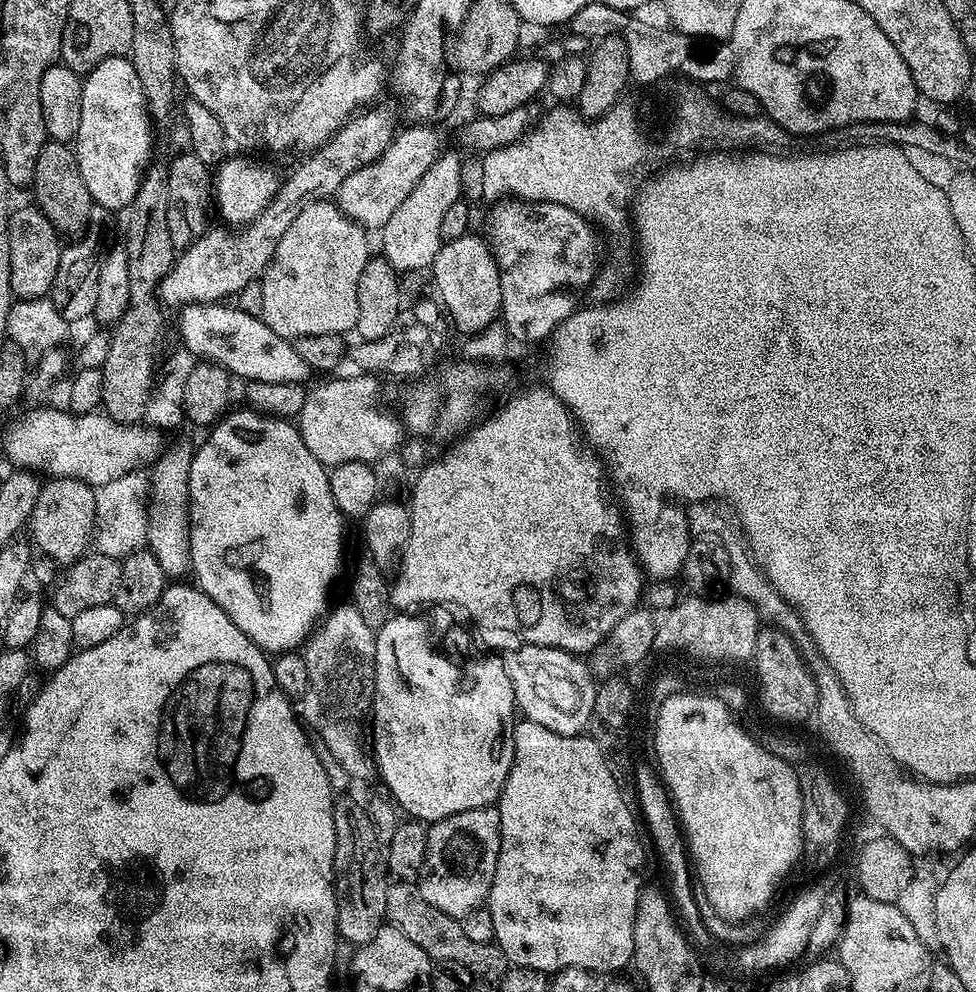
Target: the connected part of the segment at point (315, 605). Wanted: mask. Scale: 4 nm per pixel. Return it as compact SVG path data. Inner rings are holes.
M244 406L241 412L229 411L227 415L219 419L210 428L208 437L201 448L197 447L192 453L192 461L189 470L189 552L192 555L191 571L196 574L195 583L201 593L207 596L211 603L228 615L266 654L279 654L299 649L304 641L313 635L318 621L329 611L328 591L340 572L340 563L344 560L344 524L346 517L334 506L334 498L330 494L330 482L328 481L329 469L306 450L306 442L302 442L300 429L295 423L284 418L265 416L263 412Z

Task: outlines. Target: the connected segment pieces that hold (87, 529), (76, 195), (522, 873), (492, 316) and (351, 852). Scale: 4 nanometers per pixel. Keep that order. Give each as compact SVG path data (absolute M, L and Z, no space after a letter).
M52 478L47 482L49 484L45 483L40 489L38 502L34 502L30 540L49 561L60 566L71 566L89 551L88 543L93 543L98 528L96 488L74 478Z
M49 139L44 145L38 157L37 172L30 192L36 195L35 207L39 208L42 214L46 214L46 218L50 218L61 237L79 237L87 228L88 218L94 207L92 195L90 190L86 190L86 182L82 182L75 151L65 141Z
M521 719L519 723L512 729L512 765L508 771L508 777L504 783L504 788L500 791L498 807L500 810L500 853L498 854L498 862L494 870L494 882L490 886L490 894L488 895L487 908L494 918L494 934L496 935L495 943L500 945L500 949L504 951L505 956L513 965L522 968L533 968L535 972L545 974L555 974L562 968L587 968L588 971L597 974L605 974L604 972L612 972L608 974L616 974L619 968L624 968L633 963L632 951L634 950L634 920L635 910L638 906L639 896L642 891L642 879L640 880L640 867L644 864L644 856L640 853L640 840L636 837L636 820L632 817L632 812L628 809L625 793L620 791L620 787L616 785L616 779L612 776L612 771L608 769L608 762L604 758L604 751L592 741L591 735L581 734L578 736L563 736L562 734L554 734L554 730L546 730L546 726L538 726L538 722L533 720Z
M476 234L445 239L438 254L432 260L430 273L436 283L435 295L450 321L451 327L461 332L464 338L478 335L484 328L497 323L502 302L500 271L488 247L487 239L480 240Z
M340 798L332 805L336 832L336 849L332 863L336 886L336 930L341 941L351 946L370 942L378 930L385 927L386 890L390 873L385 853L372 829L365 805Z

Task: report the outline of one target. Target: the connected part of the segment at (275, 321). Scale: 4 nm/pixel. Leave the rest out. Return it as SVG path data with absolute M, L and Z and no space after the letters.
M332 202L306 206L302 214L286 229L277 243L272 260L262 275L263 321L275 334L295 342L299 336L339 337L339 332L351 333L358 318L358 278L368 264L368 240L365 229L341 212Z

